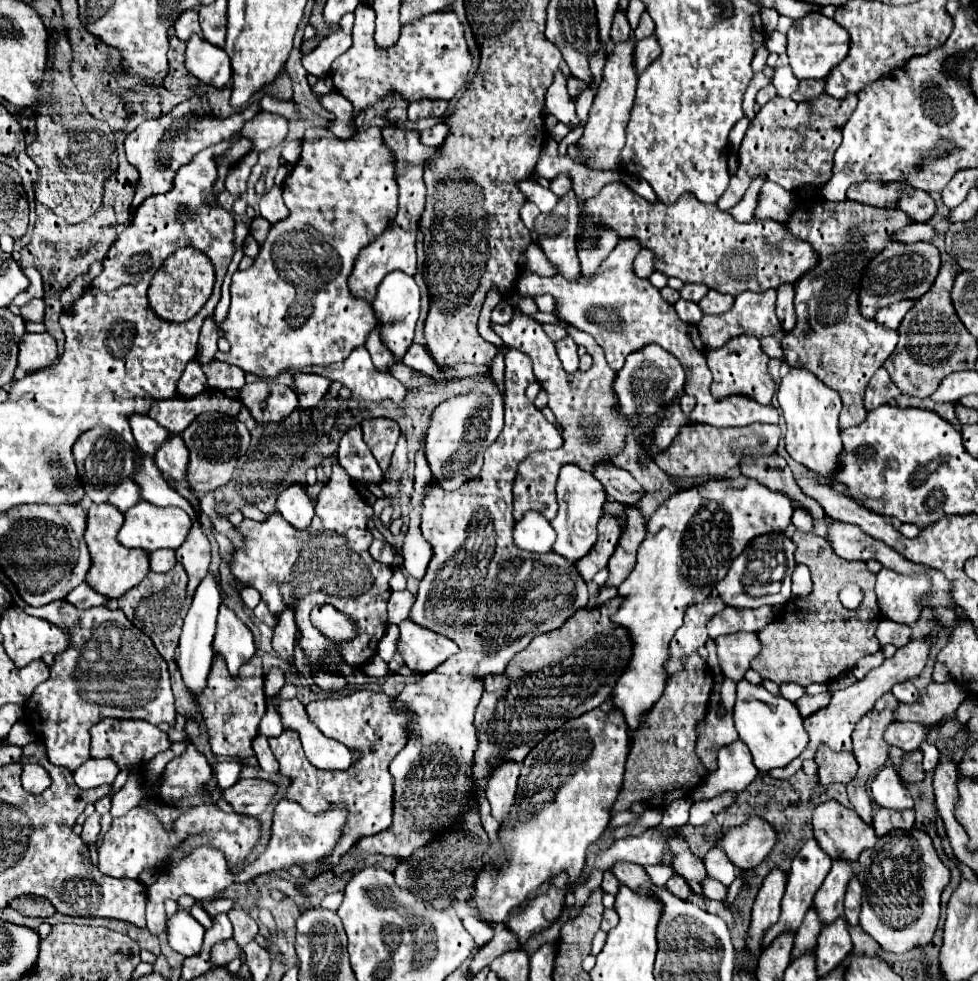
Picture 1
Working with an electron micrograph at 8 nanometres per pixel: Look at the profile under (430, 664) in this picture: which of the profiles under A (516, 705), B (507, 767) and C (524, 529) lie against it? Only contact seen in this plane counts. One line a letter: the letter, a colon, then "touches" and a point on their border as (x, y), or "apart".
A: apart
B: apart
C: apart

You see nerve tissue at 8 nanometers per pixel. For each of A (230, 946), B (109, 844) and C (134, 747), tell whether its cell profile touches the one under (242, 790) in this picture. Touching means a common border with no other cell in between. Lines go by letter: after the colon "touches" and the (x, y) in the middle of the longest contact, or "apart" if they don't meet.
A: apart
B: touches (244, 815)
C: apart

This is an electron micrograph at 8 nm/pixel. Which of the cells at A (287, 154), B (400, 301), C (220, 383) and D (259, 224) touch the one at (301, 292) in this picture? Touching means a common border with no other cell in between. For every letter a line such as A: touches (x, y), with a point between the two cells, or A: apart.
A: touches (300, 153)
B: touches (374, 313)
C: touches (231, 364)
D: touches (267, 235)

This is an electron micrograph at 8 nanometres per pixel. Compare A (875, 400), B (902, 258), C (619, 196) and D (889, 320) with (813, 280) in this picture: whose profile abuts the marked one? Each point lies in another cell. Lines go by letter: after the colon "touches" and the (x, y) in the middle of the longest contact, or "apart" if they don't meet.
A: touches (866, 388)
B: touches (859, 284)
C: touches (810, 245)
D: touches (883, 325)

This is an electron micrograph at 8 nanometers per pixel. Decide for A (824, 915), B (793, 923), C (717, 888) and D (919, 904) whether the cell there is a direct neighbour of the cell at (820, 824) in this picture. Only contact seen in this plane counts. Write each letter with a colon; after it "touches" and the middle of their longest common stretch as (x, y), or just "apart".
A: touches (844, 861)
B: touches (822, 850)
C: apart
D: touches (866, 849)

